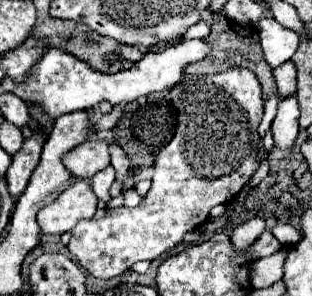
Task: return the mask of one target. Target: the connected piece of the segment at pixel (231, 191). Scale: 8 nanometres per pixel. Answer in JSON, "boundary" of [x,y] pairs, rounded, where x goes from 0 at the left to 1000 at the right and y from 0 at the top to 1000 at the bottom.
{"boundary":[[[750,226],[692,253],[590,253],[590,267],[538,314],[532,328],[571,375],[571,422],[558,470],[519,497],[500,524],[494,598],[474,659],[429,706],[378,699],[353,706],[333,740],[276,740],[256,747],[231,774],[231,807],[218,821],[224,855],[250,875],[250,889],[282,909],[301,936],[372,936],[410,916],[436,882],[487,882],[519,855],[558,841],[590,814],[590,794],[641,760],[654,760],[673,733],[673,706],[750,679],[776,632],[801,611],[801,598],[833,564],[827,530],[827,422],[846,382],[840,294],[808,240]]]}

